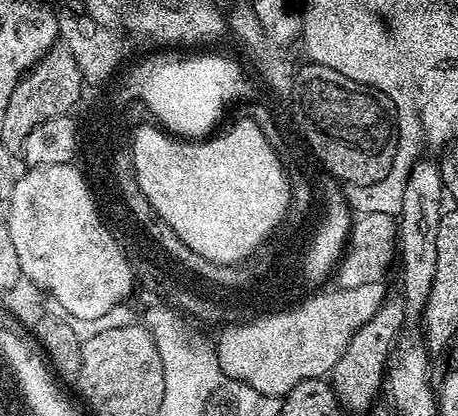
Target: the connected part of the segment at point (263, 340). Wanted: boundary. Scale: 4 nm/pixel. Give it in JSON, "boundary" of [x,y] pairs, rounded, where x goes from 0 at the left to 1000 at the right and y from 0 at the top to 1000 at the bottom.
{"boundary":[[[838,678],[782,685],[775,695],[736,690],[703,709],[683,704],[677,719],[631,738],[624,748],[596,748],[563,767],[502,774],[485,784],[474,805],[469,841],[474,875],[507,911],[548,925],[576,950],[620,954],[638,930],[664,911],[716,904],[727,880],[749,858],[766,810],[819,762],[845,716]]]}

